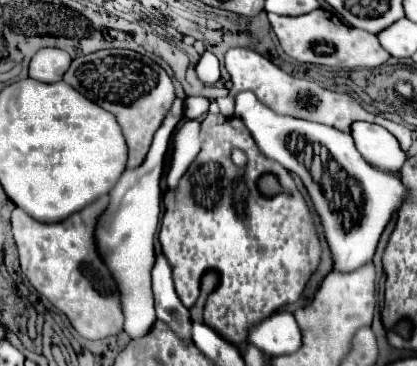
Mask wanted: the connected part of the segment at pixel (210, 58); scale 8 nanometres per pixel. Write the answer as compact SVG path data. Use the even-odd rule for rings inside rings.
M205 52L195 66L197 76L203 83L215 83L221 78L219 60L213 52Z

